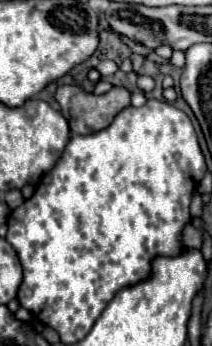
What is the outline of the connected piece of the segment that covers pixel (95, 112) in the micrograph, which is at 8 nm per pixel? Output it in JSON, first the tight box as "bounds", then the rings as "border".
{"bounds":[57,85,129,135],"border":[[[77,85],[57,89],[57,103],[73,135],[91,135],[111,125],[117,113],[129,107],[129,91],[113,87],[105,95],[83,93]]]}

